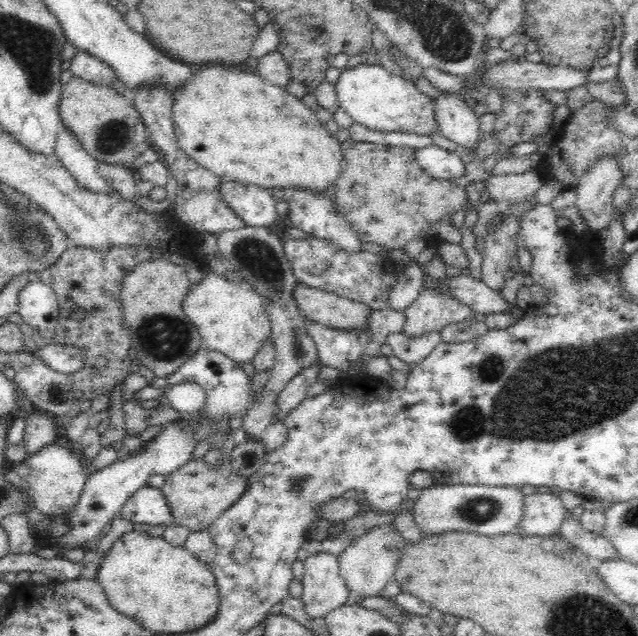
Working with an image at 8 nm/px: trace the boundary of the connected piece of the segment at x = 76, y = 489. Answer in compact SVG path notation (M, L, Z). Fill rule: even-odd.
M56 443L48 444L30 454L23 463L29 468L29 474L25 478L29 495L32 497L35 508L44 517L61 518L77 506L88 474L85 474L81 462L67 450L67 447L61 448L61 445Z

